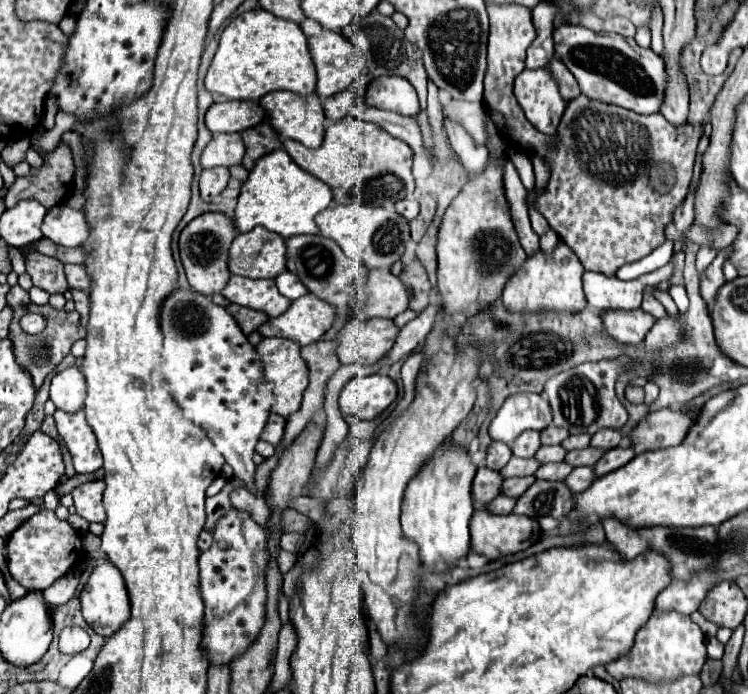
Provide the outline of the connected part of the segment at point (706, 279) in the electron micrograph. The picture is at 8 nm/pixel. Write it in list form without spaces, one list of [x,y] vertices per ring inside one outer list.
[[[722,248],[718,252],[718,256],[714,258],[714,262],[708,266],[708,270],[704,272],[702,280],[700,280],[700,294],[704,298],[704,302],[708,304],[708,308],[714,308],[714,302],[716,302],[716,296],[718,296],[718,290],[722,284],[726,284],[724,280],[724,274],[722,274],[722,264],[724,260],[728,258],[728,254],[732,252],[732,248]]]

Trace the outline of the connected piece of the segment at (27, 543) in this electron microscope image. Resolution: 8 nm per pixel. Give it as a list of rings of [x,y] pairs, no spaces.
[[[40,510],[28,520],[24,520],[8,536],[6,550],[8,550],[8,570],[12,578],[26,590],[36,588],[44,590],[80,562],[82,540],[80,534],[66,520],[58,520],[50,510]]]

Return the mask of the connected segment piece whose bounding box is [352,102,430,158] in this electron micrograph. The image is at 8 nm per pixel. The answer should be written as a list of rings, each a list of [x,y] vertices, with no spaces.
[[[362,102],[352,108],[352,116],[360,118],[360,120],[370,120],[370,122],[380,124],[394,138],[404,140],[414,152],[422,152],[426,158],[430,158],[428,150],[422,146],[422,134],[420,134],[420,128],[418,128],[414,116],[406,118],[406,116],[400,116],[400,114],[394,114],[394,112],[384,112],[384,110],[378,110],[378,108],[370,108]]]

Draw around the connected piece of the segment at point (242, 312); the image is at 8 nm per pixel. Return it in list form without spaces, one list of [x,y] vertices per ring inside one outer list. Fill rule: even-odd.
[[[230,304],[230,306],[228,306],[228,312],[236,318],[236,322],[240,324],[240,328],[242,328],[242,332],[244,332],[246,336],[248,336],[250,332],[258,330],[258,328],[268,320],[266,314],[262,314],[262,312],[258,312],[258,310],[250,310],[250,308],[238,306],[238,304]]]

